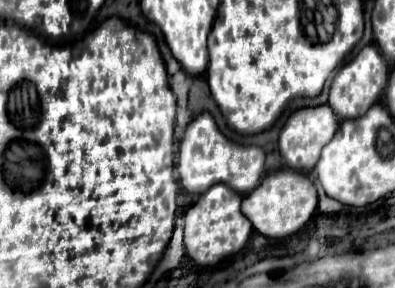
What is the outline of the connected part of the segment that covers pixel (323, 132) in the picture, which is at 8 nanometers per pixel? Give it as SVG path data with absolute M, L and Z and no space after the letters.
M328 104L316 106L316 108L296 110L296 112L286 120L284 128L280 130L278 148L280 148L282 158L286 160L286 164L288 164L292 170L310 172L310 170L316 166L322 148L332 140L336 128L338 128L338 118L336 118L336 114L332 112L332 108L328 108Z

